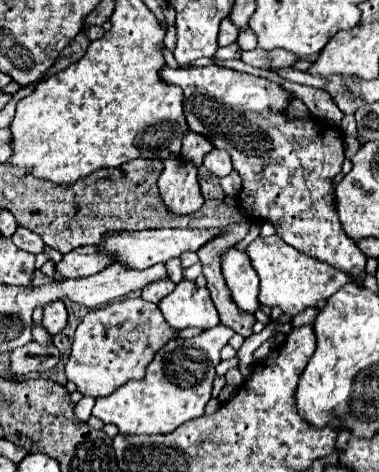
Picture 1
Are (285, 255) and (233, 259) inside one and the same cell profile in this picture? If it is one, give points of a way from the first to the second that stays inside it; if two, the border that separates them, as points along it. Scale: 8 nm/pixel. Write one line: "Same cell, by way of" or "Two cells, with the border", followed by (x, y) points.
Two cells, with the border (245, 250), (246, 254), (248, 254), (248, 256), (250, 257), (254, 270), (258, 273), (259, 276), (258, 300), (260, 301), (261, 305)

